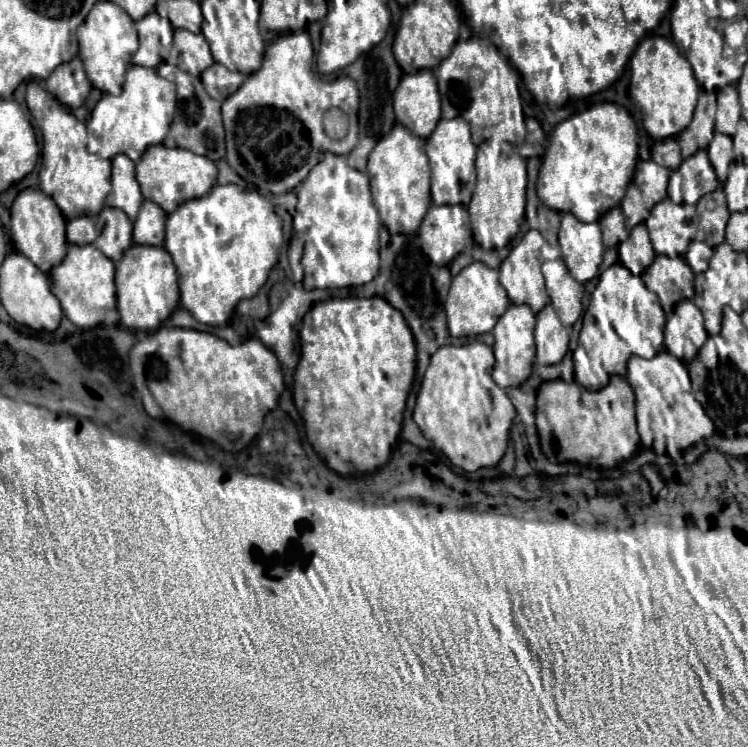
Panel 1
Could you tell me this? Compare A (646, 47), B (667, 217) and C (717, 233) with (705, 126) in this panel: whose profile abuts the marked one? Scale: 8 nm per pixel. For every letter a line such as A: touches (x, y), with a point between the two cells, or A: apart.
A: touches (691, 116)
B: apart
C: apart

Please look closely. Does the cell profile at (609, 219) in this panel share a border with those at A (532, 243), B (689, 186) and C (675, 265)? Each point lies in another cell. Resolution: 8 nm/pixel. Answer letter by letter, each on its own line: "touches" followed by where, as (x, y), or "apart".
A: apart
B: apart
C: apart

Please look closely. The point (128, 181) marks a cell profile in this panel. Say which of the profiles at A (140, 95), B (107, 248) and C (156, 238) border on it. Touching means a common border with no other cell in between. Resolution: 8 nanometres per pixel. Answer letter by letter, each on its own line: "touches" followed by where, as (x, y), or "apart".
A: touches (125, 155)
B: touches (122, 210)
C: touches (139, 209)

